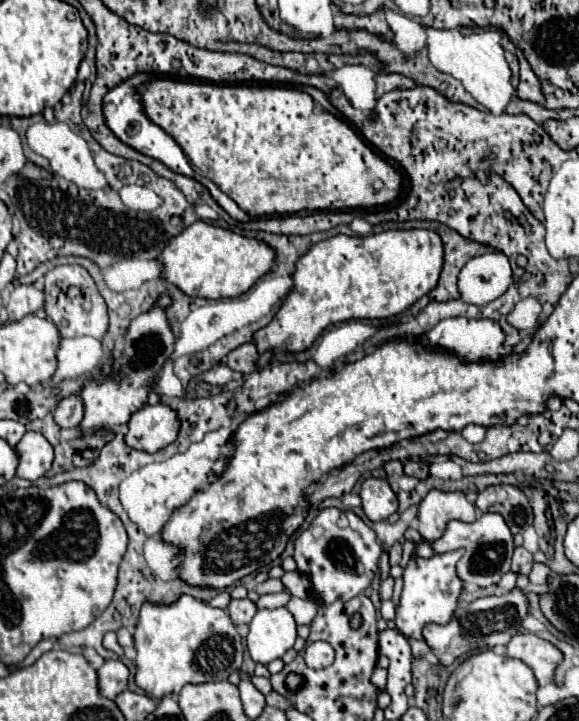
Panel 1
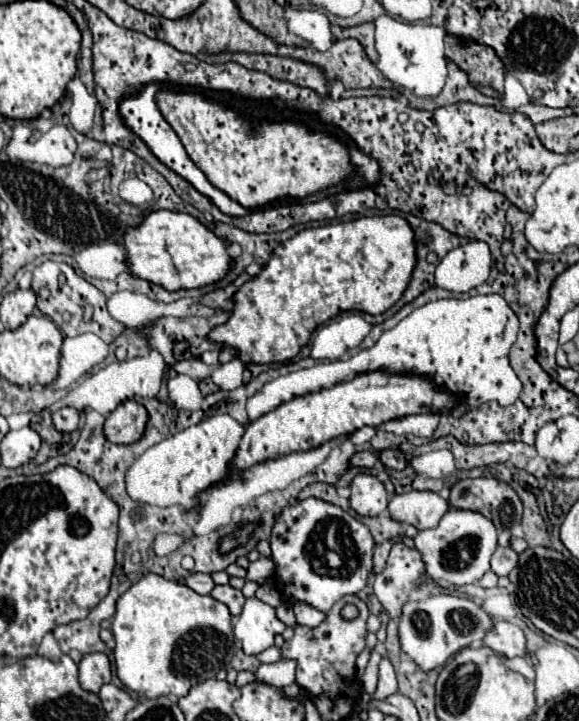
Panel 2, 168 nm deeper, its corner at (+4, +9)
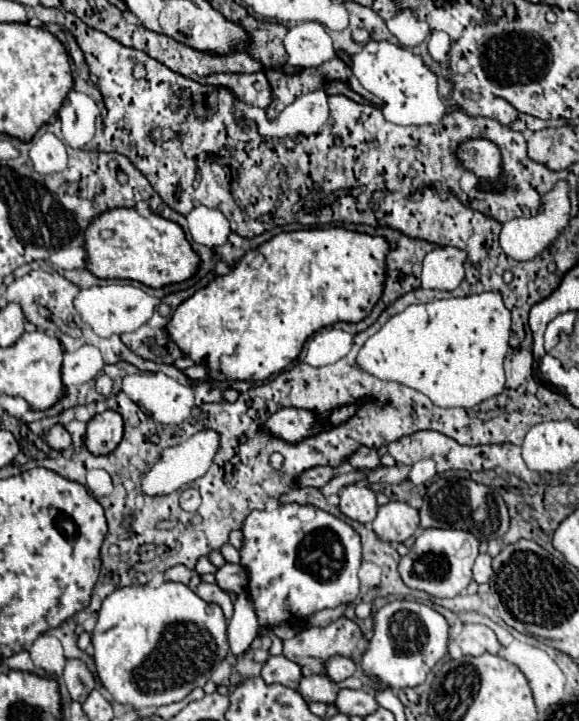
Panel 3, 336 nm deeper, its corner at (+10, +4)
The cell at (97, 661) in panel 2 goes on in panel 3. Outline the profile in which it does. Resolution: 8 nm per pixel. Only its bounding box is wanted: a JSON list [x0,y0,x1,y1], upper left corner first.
[63,660,95,702]

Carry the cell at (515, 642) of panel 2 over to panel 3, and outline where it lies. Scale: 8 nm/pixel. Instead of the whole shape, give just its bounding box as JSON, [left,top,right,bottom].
[455,624,503,656]

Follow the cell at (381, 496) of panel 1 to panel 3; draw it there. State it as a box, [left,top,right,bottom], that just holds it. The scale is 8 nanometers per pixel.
[339,484,379,524]

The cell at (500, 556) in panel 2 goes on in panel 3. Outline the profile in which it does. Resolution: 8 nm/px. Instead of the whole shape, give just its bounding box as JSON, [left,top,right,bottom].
[473,554,493,584]

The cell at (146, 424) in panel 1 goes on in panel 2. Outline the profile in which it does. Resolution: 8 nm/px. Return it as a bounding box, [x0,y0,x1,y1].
[103,401,147,445]

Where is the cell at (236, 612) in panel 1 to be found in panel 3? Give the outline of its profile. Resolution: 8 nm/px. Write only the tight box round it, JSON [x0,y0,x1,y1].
[195,584,233,620]

